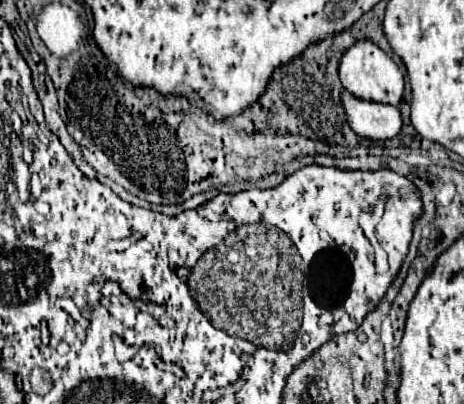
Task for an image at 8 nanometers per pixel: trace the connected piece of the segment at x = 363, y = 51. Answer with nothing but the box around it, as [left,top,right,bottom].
[340,39,404,105]

